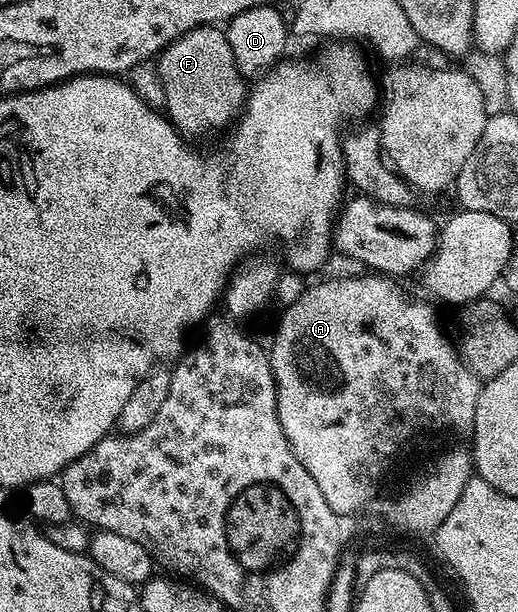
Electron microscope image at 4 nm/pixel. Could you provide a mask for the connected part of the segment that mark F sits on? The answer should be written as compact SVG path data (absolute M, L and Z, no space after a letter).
M220 26L196 27L183 33L162 49L155 62L159 81L163 81L164 114L182 135L224 132L242 114L247 79L235 65L231 45L227 45L227 37Z

